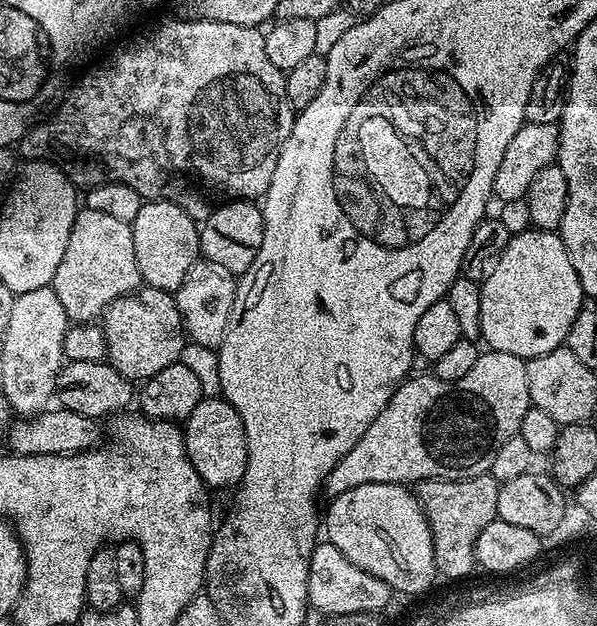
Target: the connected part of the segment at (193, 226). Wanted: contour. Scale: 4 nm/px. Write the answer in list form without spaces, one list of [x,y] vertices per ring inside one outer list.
[[[143,201],[132,228],[132,248],[136,248],[136,264],[143,283],[152,288],[176,292],[188,276],[188,268],[200,258],[199,223],[184,208],[171,202]]]

